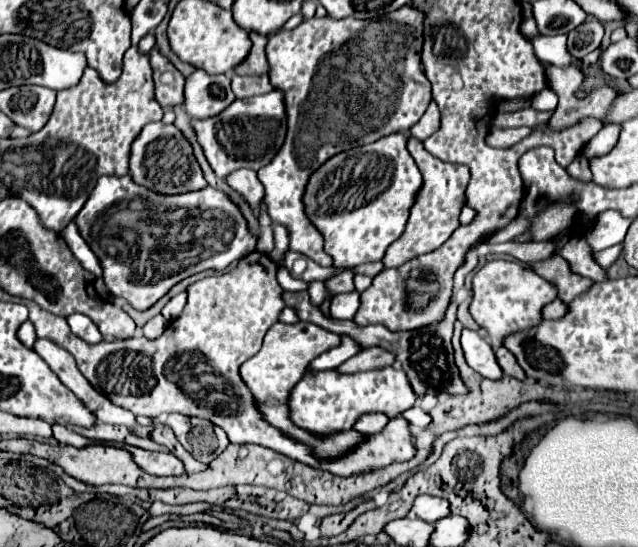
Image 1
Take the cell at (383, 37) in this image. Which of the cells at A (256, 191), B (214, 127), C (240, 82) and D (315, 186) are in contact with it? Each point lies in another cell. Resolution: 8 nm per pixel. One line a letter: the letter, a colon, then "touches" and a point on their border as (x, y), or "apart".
A: touches (261, 184)
B: touches (286, 127)
C: touches (270, 81)
D: touches (316, 170)

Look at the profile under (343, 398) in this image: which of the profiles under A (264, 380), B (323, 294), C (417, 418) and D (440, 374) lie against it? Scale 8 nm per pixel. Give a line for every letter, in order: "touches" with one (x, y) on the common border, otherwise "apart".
A: touches (289, 409)
B: apart
C: touches (407, 409)
D: touches (407, 378)

